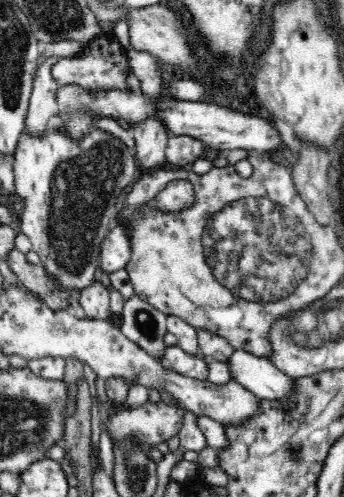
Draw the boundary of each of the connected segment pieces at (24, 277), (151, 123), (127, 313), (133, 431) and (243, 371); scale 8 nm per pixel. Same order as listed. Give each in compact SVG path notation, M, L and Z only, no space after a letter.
M16 248L8 254L6 261L18 281L30 293L38 295L50 309L68 310L69 292L59 290L55 278L46 274L41 264L36 268L26 260L26 254L20 253Z
M148 119L138 123L133 130L135 146L133 152L140 162L142 173L151 173L166 164L165 150L168 131L158 119Z
M136 296L131 299L125 301L122 320L119 321L122 334L156 360L164 359L168 348L165 343L167 316Z
M148 402L147 405L141 406L137 409L122 409L123 404L120 406L113 405L115 410L114 414L109 418L107 429L113 440L118 438L126 438L126 436L135 436L135 443L147 442L147 444L160 444L166 442L172 436L179 434L181 429L184 413L187 411L186 407L174 407L160 402L159 404L152 404Z
M234 350L232 356L226 360L226 363L230 367L230 380L236 381L245 390L252 392L256 399L276 400L280 401L282 405L288 406L287 397L292 393L290 384L294 382L294 379L278 370L268 358L254 356L245 350Z

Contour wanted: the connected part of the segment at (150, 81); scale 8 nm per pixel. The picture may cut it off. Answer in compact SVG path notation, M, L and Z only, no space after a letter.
M134 49L127 50L126 55L129 58L129 68L140 78L140 91L149 98L166 95L166 82L158 68L163 62L146 52Z

